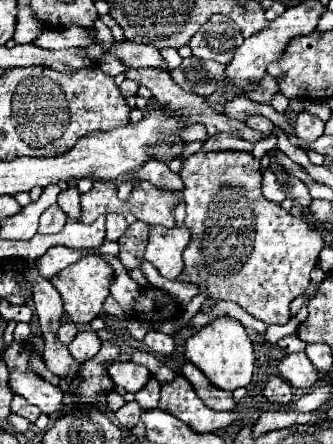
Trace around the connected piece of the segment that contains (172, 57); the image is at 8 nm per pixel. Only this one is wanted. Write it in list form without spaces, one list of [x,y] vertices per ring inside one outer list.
[[[165,47],[165,49],[161,49],[161,57],[165,59],[165,63],[167,63],[167,69],[173,69],[173,67],[177,67],[177,65],[181,63],[181,57],[179,57],[179,53],[177,53],[175,49],[171,49],[171,47]]]

